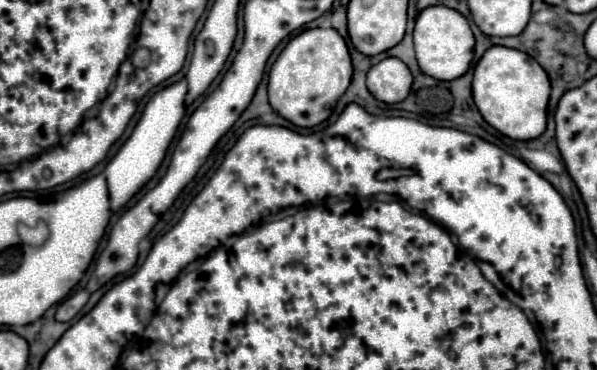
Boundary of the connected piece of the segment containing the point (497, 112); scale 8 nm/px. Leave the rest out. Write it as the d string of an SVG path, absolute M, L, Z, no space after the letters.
M506 46L488 48L474 68L472 96L482 118L512 140L532 140L546 130L550 80L542 66L520 50Z

